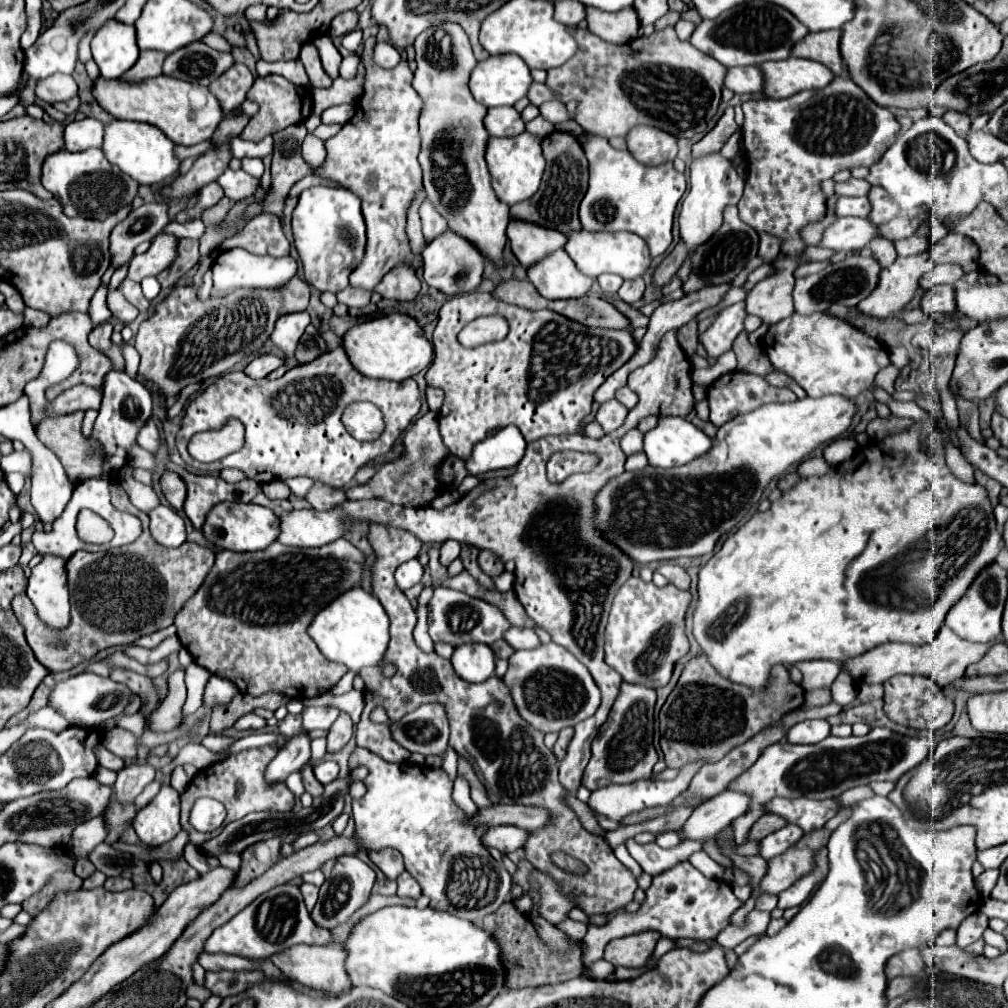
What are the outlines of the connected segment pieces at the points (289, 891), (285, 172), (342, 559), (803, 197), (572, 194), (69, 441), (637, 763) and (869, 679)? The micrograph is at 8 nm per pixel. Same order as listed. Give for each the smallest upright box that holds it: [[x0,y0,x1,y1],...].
[[204,885,330,959],[244,123,314,221],[174,539,364,701],[738,75,900,257],[510,131,588,233],[38,413,104,483],[584,683,658,791],[841,625,990,687]]

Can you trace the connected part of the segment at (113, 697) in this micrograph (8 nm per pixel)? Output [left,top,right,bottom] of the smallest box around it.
[50,673,136,727]

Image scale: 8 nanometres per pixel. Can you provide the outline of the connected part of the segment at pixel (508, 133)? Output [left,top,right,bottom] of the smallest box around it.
[484,107,524,137]

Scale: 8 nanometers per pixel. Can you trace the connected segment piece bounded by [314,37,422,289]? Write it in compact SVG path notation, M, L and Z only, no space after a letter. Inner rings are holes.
M376 37L364 41L362 63L366 73L356 113L338 131L338 135L326 141L326 161L314 173L338 183L362 199L368 243L360 267L354 275L350 275L350 285L362 289L374 289L396 265L408 265L416 271L422 267L422 257L412 253L410 239L406 235L408 207L422 189L422 169L418 163L422 99L412 87L414 73L408 63L402 61L394 69L378 67L374 63L374 45Z

